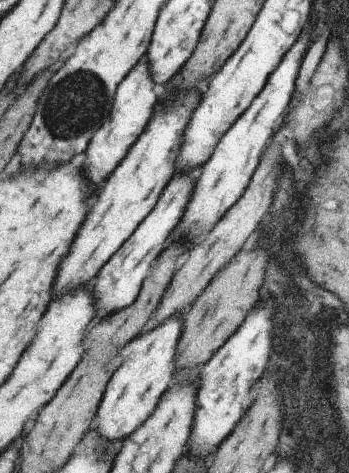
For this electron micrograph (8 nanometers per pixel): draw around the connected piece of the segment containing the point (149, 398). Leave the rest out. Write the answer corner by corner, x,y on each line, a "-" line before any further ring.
181,314
167,319
165,322
156,326
154,329
146,332
141,338
137,338
131,343
131,348
125,352
125,356
121,358
121,366
115,370
113,380
109,382
109,388
105,392
105,404
101,404
99,412
97,412
97,428
95,432
99,434
97,438
101,438
101,445
107,444
106,448
109,449
112,445
124,446
127,438
153,414
153,410
159,406
161,396
165,392
165,388
169,386
171,376
177,370
175,364
175,356
177,356
177,344
179,338
183,334
183,324
179,322

